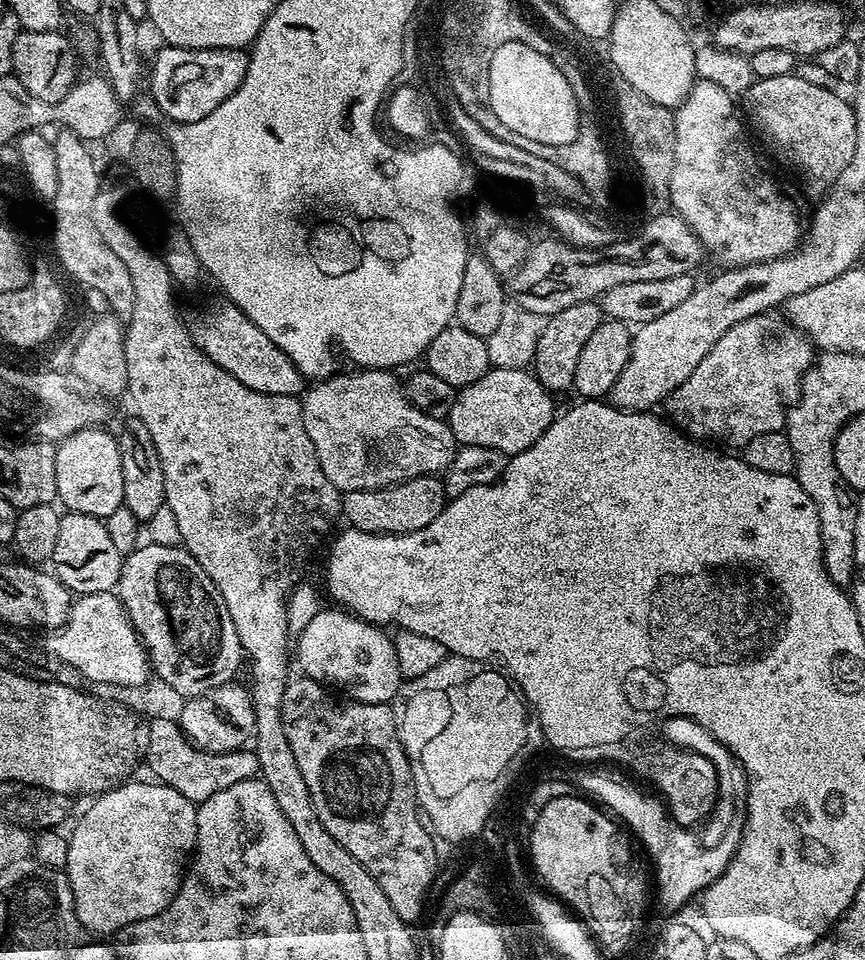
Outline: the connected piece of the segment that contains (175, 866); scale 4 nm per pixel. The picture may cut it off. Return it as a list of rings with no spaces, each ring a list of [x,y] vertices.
[[[151,782],[152,784],[132,783],[117,784],[109,792],[99,793],[93,799],[96,801],[81,814],[80,821],[73,826],[72,836],[70,832],[70,835],[67,837],[68,853],[66,854],[66,862],[62,871],[67,876],[70,890],[73,891],[73,910],[76,912],[78,925],[81,929],[84,930],[85,928],[88,932],[109,932],[109,934],[115,934],[127,926],[127,924],[133,924],[142,918],[154,918],[154,914],[166,910],[166,906],[170,906],[170,902],[176,897],[176,892],[180,889],[180,882],[186,871],[186,865],[189,863],[190,857],[196,847],[197,805],[186,798],[182,798],[182,794],[178,794],[178,790],[174,790],[165,784],[159,782]]]

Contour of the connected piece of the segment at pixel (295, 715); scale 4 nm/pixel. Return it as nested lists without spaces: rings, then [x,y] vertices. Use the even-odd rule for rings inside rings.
[[[300,674],[297,677],[297,680],[296,677],[289,679],[286,690],[282,694],[282,726],[286,730],[286,739],[290,742],[290,750],[294,750],[294,762],[298,762],[298,767],[302,769],[302,778],[306,778],[306,786],[310,786],[310,798],[314,802],[314,810],[318,810],[318,818],[322,818],[322,826],[326,826],[326,830],[330,830],[330,834],[334,834],[337,842],[346,846],[346,850],[350,850],[350,854],[354,854],[354,858],[358,858],[358,862],[362,862],[362,866],[366,866],[370,878],[374,878],[374,882],[378,882],[378,886],[382,886],[382,891],[386,893],[386,899],[390,902],[390,906],[394,906],[398,918],[415,922],[424,912],[424,899],[427,898],[428,891],[432,888],[432,879],[436,876],[438,859],[431,842],[432,832],[418,822],[420,812],[418,811],[416,789],[412,787],[412,771],[408,755],[400,744],[399,734],[396,733],[396,716],[387,704],[358,702],[329,690],[325,685],[319,684],[306,675]]]

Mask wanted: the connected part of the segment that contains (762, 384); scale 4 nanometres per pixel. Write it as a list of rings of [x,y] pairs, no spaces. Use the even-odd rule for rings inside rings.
[[[772,315],[751,316],[726,330],[694,374],[663,401],[667,419],[683,435],[740,450],[750,438],[785,427],[786,405],[799,393],[800,381],[814,363],[814,345],[781,315]]]

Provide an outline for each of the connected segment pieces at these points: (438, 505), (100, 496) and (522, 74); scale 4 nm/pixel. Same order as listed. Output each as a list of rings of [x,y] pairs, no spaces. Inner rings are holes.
[[[419,476],[389,488],[343,493],[342,516],[348,519],[351,527],[363,532],[400,536],[403,532],[417,532],[430,526],[430,522],[442,514],[445,503],[443,479],[440,476]]]
[[[103,427],[83,428],[55,445],[54,478],[59,503],[67,511],[101,518],[114,514],[124,503],[119,439]]]
[[[507,42],[498,46],[489,64],[489,106],[499,121],[517,134],[532,136],[538,142],[549,146],[565,146],[573,142],[579,133],[579,114],[582,109],[570,90],[566,77],[554,66],[554,62],[543,54],[538,54],[531,46],[522,42]]]

